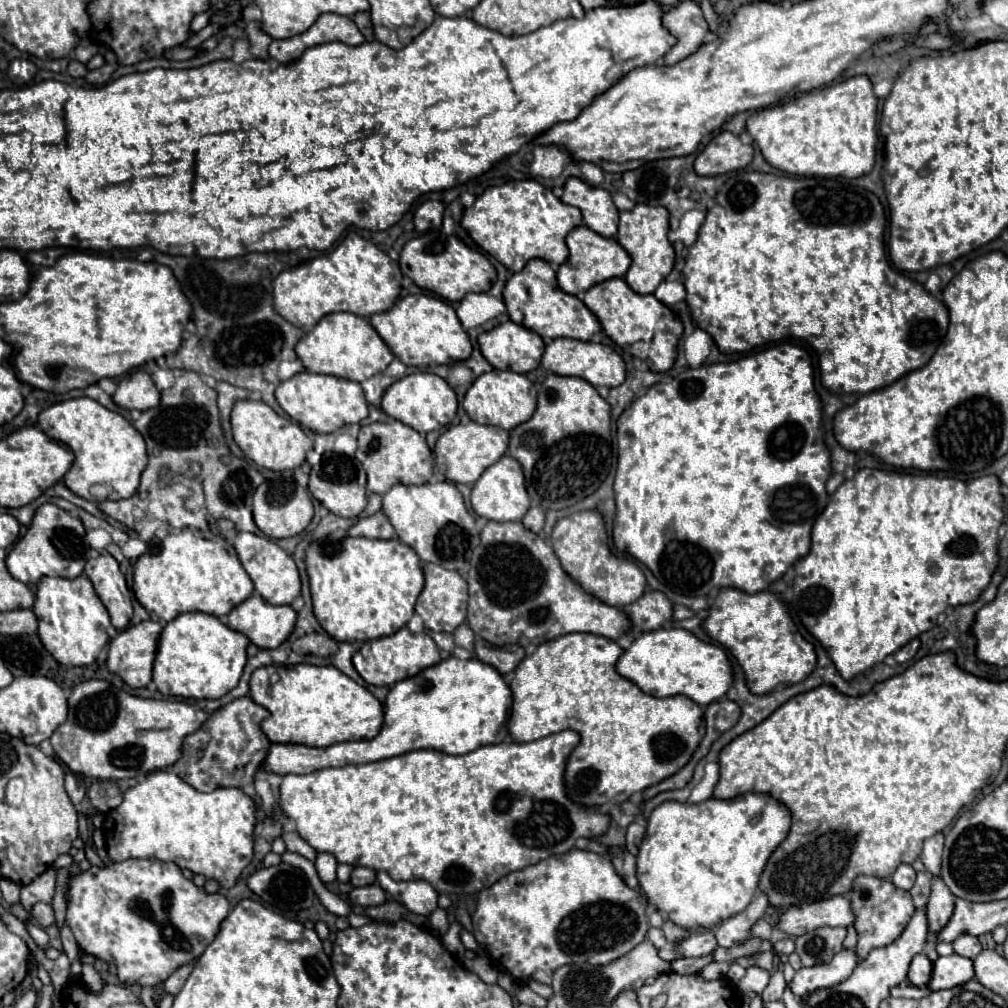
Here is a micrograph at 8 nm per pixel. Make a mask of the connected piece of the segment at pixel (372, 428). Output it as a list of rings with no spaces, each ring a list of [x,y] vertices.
[[[384,421],[364,425],[358,433],[358,451],[356,459],[362,463],[368,475],[368,491],[384,495],[394,483],[404,485],[422,485],[432,477],[432,451],[426,445],[426,439],[412,427],[400,421]]]

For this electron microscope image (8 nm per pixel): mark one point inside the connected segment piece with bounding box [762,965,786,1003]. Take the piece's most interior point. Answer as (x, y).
(773, 992)

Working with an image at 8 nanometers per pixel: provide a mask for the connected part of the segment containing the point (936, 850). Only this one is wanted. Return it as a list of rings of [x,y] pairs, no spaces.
[[[938,833],[930,839],[924,841],[924,849],[920,855],[920,861],[924,863],[926,871],[934,877],[940,875],[940,857],[942,857],[942,847],[944,847],[944,835]]]

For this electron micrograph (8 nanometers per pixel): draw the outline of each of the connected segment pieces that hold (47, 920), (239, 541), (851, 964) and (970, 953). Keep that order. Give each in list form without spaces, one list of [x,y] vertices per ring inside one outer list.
[[[36,903],[30,911],[30,919],[40,925],[40,927],[50,927],[54,923],[54,911],[52,911],[52,905],[48,903]]]
[[[238,533],[234,541],[234,549],[248,571],[254,589],[272,605],[290,605],[300,595],[300,573],[294,559],[276,543],[266,537],[258,537],[254,533]]]
[[[840,951],[830,963],[822,967],[802,967],[788,985],[796,997],[806,1001],[812,993],[834,987],[848,979],[856,965],[858,957],[854,955],[854,951]]]
[[[960,935],[952,945],[954,945],[954,953],[968,959],[974,959],[982,951],[982,945],[974,935]]]

